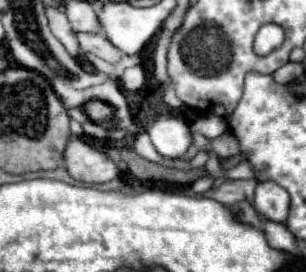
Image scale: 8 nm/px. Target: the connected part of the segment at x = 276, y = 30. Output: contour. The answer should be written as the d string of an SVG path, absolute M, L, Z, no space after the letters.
M265 24L257 36L255 36L255 54L257 56L267 56L271 54L275 48L279 48L283 44L283 38L285 38L285 32L281 26L271 26L271 24Z

